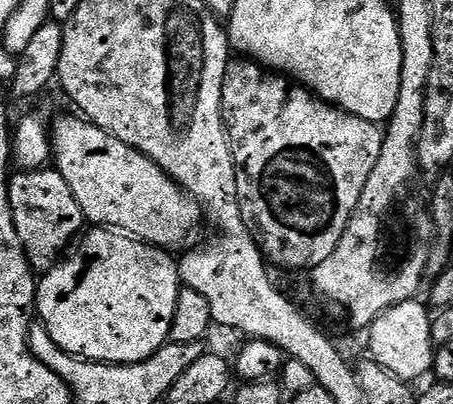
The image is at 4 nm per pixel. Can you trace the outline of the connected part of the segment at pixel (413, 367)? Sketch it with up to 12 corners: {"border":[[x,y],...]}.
{"border":[[429,308],[386,309],[368,335],[371,358],[405,381],[431,372]]}

